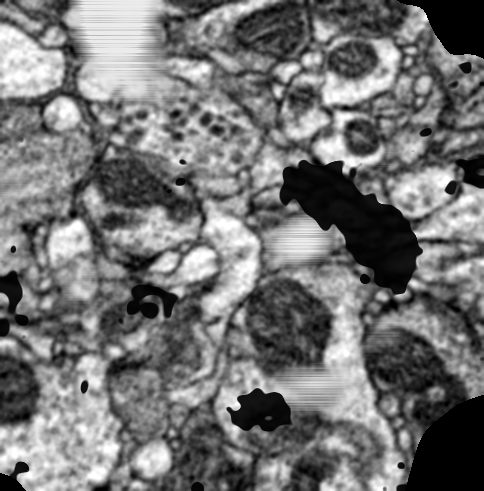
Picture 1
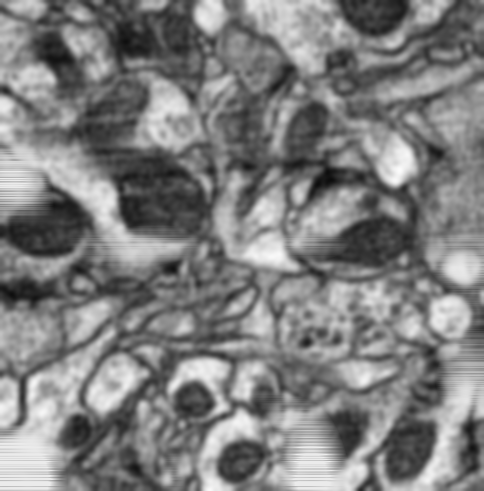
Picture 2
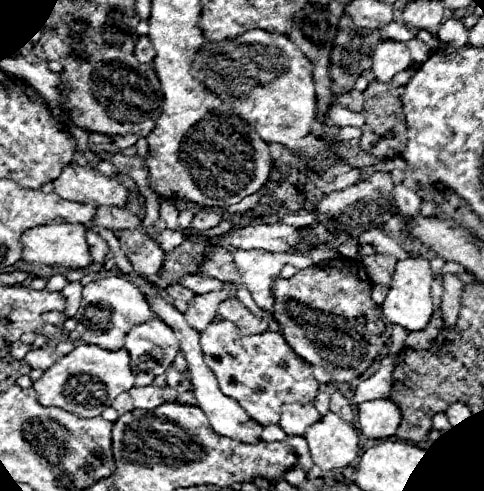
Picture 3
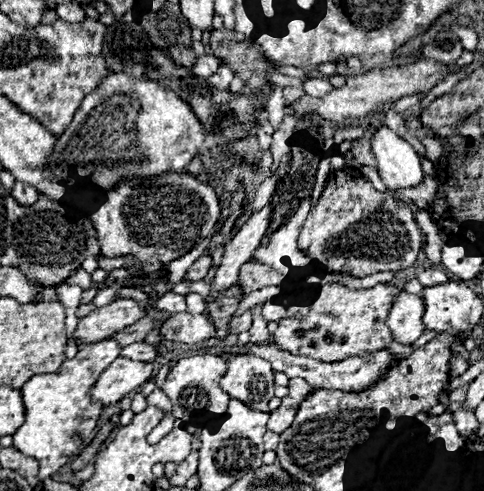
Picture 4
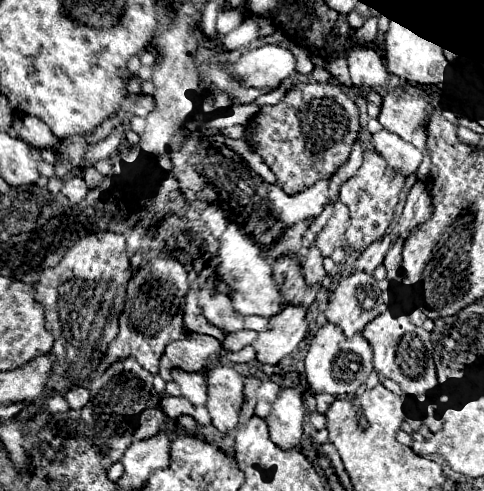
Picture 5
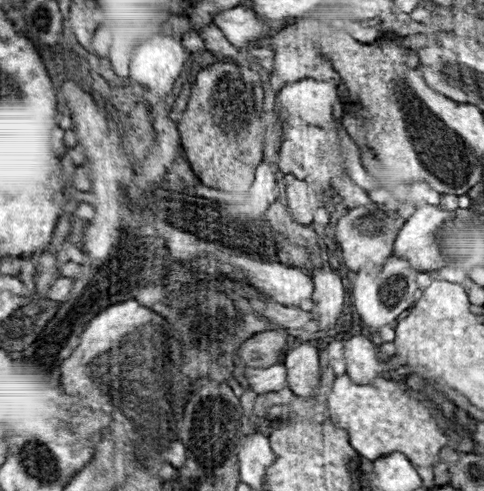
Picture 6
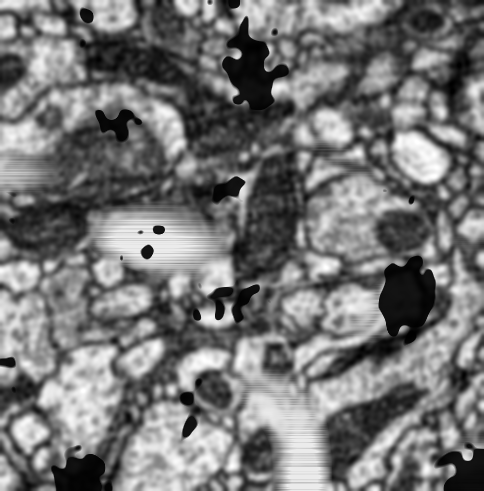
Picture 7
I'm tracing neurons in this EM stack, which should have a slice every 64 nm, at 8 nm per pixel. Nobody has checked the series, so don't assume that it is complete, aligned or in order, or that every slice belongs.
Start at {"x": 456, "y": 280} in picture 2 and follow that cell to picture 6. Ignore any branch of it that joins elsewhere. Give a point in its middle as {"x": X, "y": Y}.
{"x": 241, "y": 27}

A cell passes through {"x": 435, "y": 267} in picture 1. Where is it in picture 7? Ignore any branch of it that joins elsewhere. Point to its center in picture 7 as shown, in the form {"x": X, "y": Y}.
{"x": 132, "y": 299}

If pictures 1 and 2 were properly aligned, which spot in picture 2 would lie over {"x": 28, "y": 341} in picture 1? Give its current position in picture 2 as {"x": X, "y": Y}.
{"x": 379, "y": 55}

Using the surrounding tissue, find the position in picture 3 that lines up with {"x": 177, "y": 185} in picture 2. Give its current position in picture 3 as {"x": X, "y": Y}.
{"x": 242, "y": 157}

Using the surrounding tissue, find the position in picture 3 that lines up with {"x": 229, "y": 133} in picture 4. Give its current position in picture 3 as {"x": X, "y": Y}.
{"x": 313, "y": 155}

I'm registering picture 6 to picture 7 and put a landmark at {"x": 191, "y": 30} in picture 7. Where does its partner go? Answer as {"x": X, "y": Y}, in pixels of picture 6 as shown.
{"x": 26, "y": 307}

